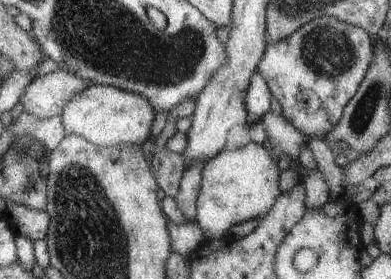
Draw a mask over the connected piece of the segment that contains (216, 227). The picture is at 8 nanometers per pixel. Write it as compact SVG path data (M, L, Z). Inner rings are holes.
M255 142L234 150L220 150L201 169L200 185L195 203L195 223L202 230L205 241L228 234L232 225L242 223L268 213L276 198L280 170L276 166L275 152L268 151Z

